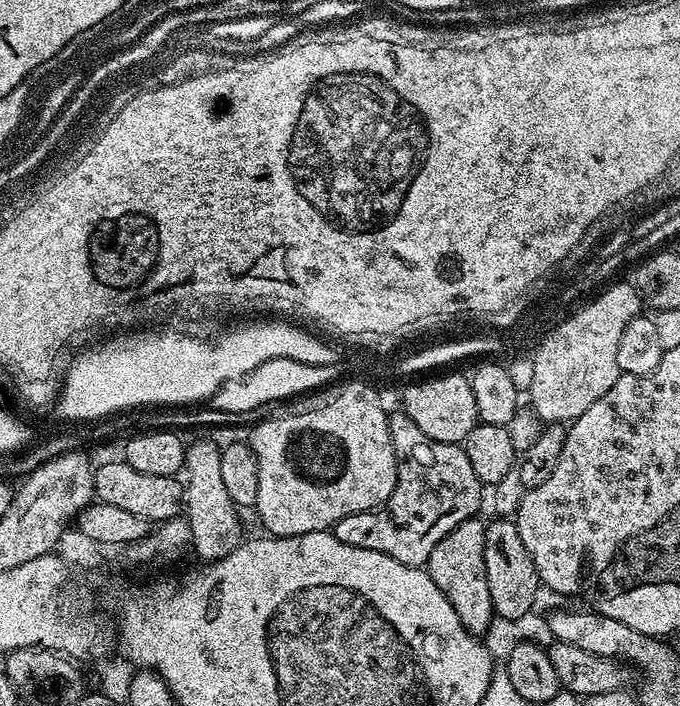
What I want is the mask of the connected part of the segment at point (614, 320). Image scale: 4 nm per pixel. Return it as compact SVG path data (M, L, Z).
M626 282L612 284L601 296L595 296L581 306L573 317L566 318L549 331L539 347L539 353L530 357L534 362L534 378L526 389L527 395L532 395L530 407L548 424L564 424L586 414L586 410L590 410L590 406L594 406L594 402L598 402L598 398L602 398L602 394L606 394L606 390L610 390L622 374L618 366L618 342L622 339L622 330L630 326L635 316L641 315L638 294L633 285Z

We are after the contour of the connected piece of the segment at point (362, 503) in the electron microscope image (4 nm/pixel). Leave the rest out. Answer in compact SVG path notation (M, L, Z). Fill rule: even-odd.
M348 382L348 392L340 392L340 400L327 408L324 404L324 412L315 412L312 408L312 416L307 416L303 410L296 410L296 420L284 420L279 414L273 415L272 420L264 420L252 432L250 447L252 453L258 458L258 498L254 509L255 515L260 515L264 523L265 533L277 536L301 536L311 532L326 532L335 529L336 523L342 518L353 516L359 512L370 512L381 506L387 505L390 494L396 485L396 455L390 438L390 426L388 425L389 409L384 409L380 401L381 393L376 388L361 382Z

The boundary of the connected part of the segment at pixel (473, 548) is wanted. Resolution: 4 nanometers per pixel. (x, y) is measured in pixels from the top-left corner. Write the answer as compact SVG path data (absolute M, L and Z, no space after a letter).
M473 518L454 526L438 546L430 553L426 571L431 580L446 594L450 606L454 606L454 614L466 626L466 630L473 636L480 638L488 631L494 613L490 602L490 585L486 583L486 534L484 533L485 521Z

